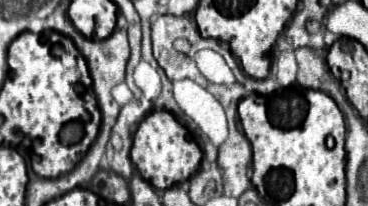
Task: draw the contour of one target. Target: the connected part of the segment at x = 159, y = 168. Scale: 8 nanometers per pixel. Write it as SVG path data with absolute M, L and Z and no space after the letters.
M153 110L137 128L131 148L131 160L137 166L139 174L157 190L171 188L173 184L189 180L199 164L203 152L199 144L191 138L189 130L177 122L177 118L167 110Z

